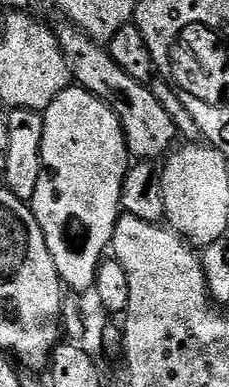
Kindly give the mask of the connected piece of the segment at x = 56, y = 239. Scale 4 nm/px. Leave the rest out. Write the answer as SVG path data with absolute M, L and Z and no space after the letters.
M70 85L64 91L59 92L51 101L51 105L45 108L43 112L43 143L41 145L41 172L39 173L39 183L35 185L35 197L31 200L33 215L39 221L39 229L43 229L43 237L47 241L47 249L51 253L51 261L55 261L55 269L59 273L62 284L66 288L69 287L70 292L81 293L77 291L94 290L97 282L97 270L101 267L103 260L106 258L107 252L110 250L113 234L115 233L115 225L117 218L123 214L121 209L121 194L123 193L123 181L125 174L131 166L131 156L129 146L125 140L123 133L123 125L119 121L116 113L108 107L103 100L95 97L87 89L76 85Z

